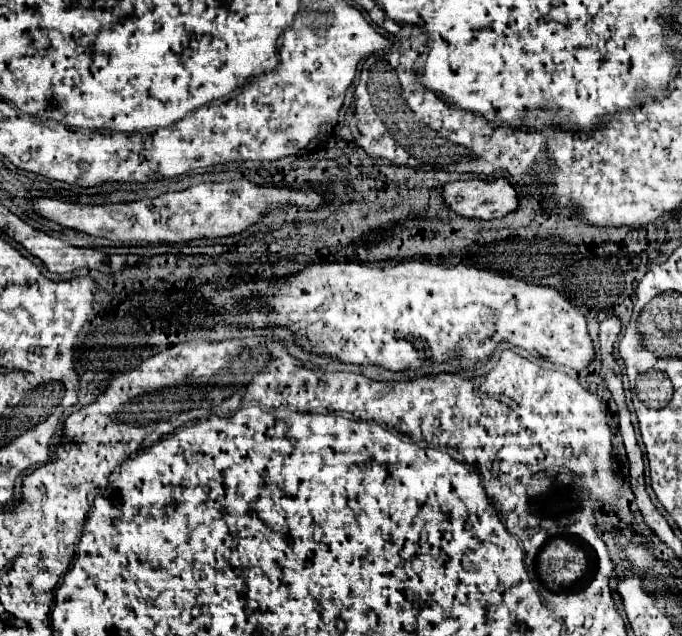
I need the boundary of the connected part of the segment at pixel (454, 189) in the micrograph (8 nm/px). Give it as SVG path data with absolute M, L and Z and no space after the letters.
M467 179L443 187L445 203L459 215L471 219L497 219L515 211L517 191L507 179Z

